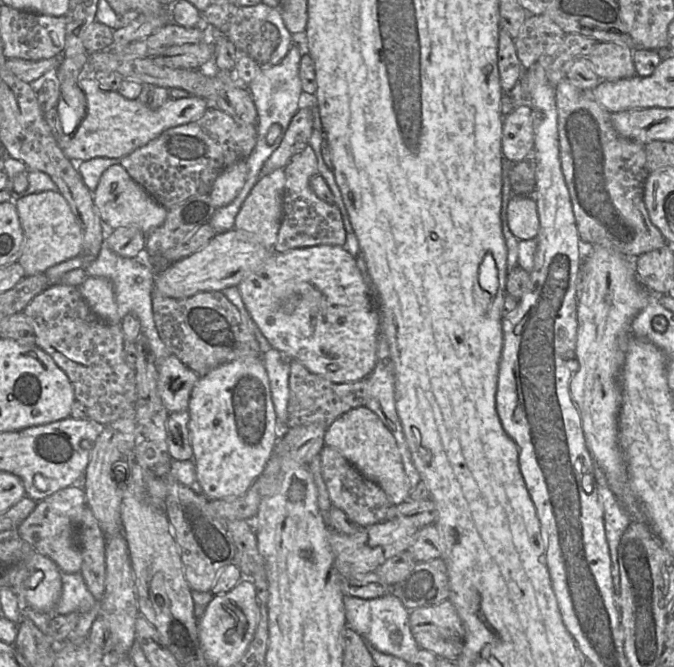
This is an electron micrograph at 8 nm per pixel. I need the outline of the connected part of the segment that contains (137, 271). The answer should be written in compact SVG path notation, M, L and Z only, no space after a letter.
M104 243L98 257L92 263L84 265L81 257L78 256L51 266L46 270L45 274L50 286L53 286L59 284L61 277L65 273L79 268L84 268L88 276L104 277L112 282L119 318L122 319L127 314L135 315L139 321L141 333L148 339L156 362L163 361L172 354L161 340L153 318L151 292L154 289L154 272L141 264L141 258L122 257L110 250Z

